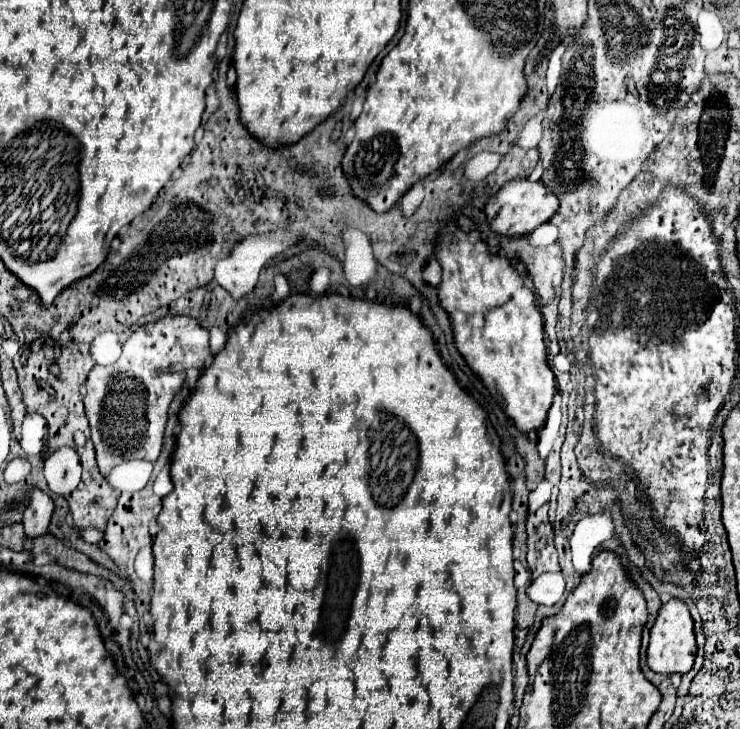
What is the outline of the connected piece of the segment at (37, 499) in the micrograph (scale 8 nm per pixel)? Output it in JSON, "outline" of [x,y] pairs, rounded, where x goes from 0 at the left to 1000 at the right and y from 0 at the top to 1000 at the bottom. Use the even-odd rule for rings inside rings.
{"outline":[[[39,668],[36,695],[28,715],[36,737],[58,734],[66,723],[69,706],[72,706],[72,684],[64,676],[58,676],[53,668]]]}

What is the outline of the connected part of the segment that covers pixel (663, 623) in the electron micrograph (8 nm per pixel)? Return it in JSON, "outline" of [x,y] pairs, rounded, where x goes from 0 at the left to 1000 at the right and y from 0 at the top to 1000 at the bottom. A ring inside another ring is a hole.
{"outline":[[[909,819],[891,835],[891,844],[885,849],[885,857],[880,860],[880,879],[874,888],[874,912],[888,923],[928,923],[936,915],[942,898],[942,882],[936,868],[936,849],[931,844],[928,830]]]}

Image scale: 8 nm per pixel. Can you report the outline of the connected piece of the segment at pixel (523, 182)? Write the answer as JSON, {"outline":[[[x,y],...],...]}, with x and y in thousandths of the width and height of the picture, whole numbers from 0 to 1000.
{"outline":[[[704,243],[682,251],[674,259],[674,265],[661,273],[655,292],[658,300],[664,303],[666,317],[691,325],[691,322],[715,322],[731,306],[742,303],[753,287],[755,287],[755,273],[742,254],[736,254],[734,248],[715,248],[712,243]]]}

